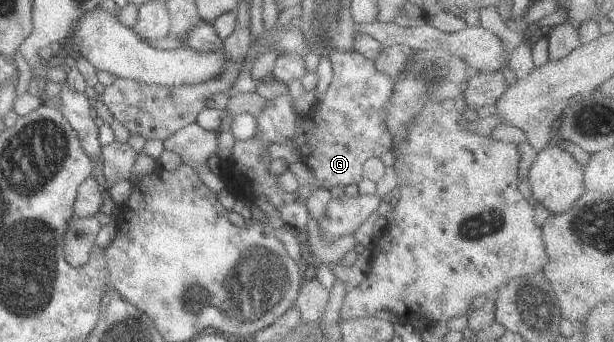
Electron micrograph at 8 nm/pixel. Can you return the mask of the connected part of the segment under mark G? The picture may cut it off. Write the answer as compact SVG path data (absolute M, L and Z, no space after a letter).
M332 49L328 55L330 67L332 68L332 79L324 92L324 95L315 102L311 108L300 119L296 120L295 132L288 144L292 144L301 157L302 165L309 168L315 177L314 186L330 189L344 187L350 184L357 184L361 181L361 167L370 158L378 158L382 153L391 150L390 135L380 125L380 107L388 101L394 79L388 75L380 75L372 60L366 59L358 52L340 52Z

